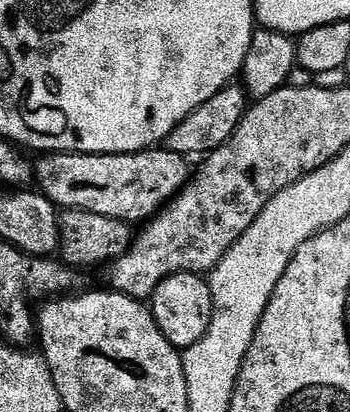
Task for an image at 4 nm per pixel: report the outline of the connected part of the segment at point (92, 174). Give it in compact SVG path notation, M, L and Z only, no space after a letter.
M165 147L141 153L51 153L36 161L36 185L63 210L83 209L127 223L145 223L188 181L187 158Z

